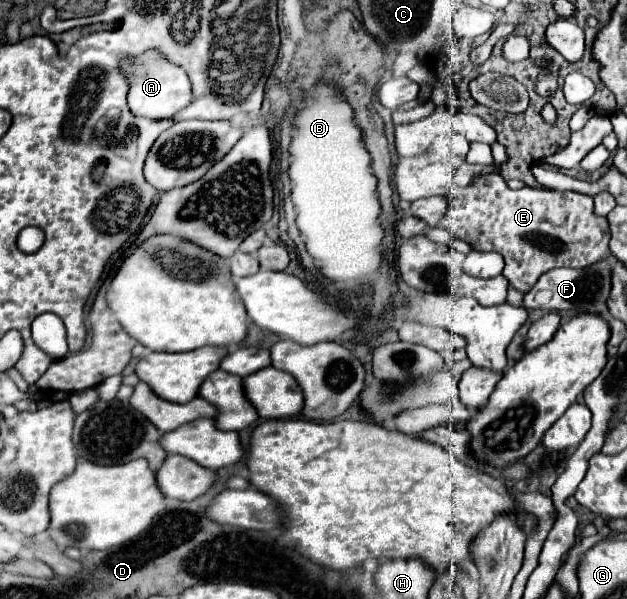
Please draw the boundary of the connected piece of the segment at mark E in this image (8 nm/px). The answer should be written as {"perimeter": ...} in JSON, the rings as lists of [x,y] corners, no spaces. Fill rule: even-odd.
{"perimeter":[[[499,174],[475,176],[471,186],[453,188],[449,192],[449,208],[441,218],[441,228],[449,230],[453,238],[467,242],[477,252],[499,252],[505,260],[503,276],[521,292],[529,292],[537,278],[553,268],[585,268],[597,260],[611,256],[609,250],[609,222],[603,216],[593,214],[593,198],[577,192],[555,192],[555,190],[535,190],[521,188],[511,190]]]}

